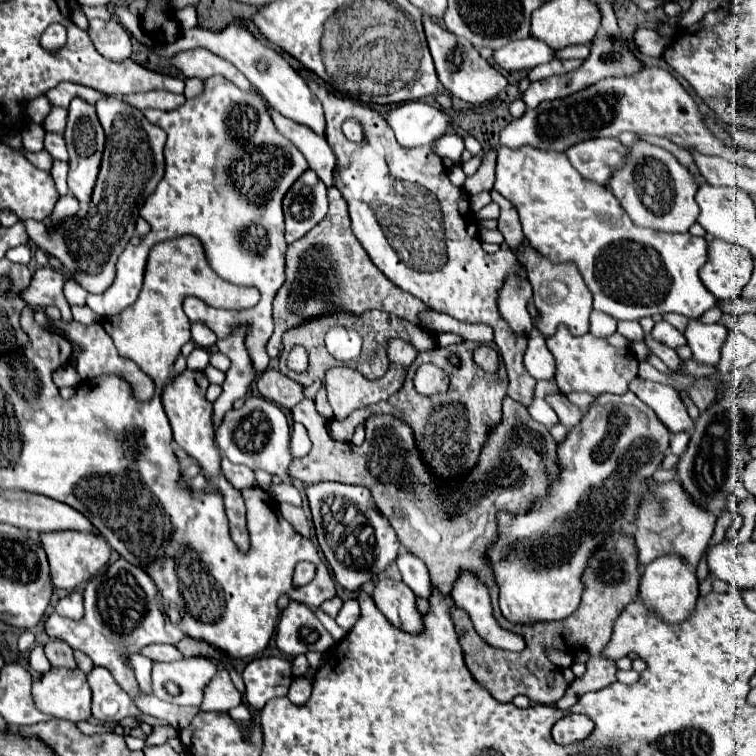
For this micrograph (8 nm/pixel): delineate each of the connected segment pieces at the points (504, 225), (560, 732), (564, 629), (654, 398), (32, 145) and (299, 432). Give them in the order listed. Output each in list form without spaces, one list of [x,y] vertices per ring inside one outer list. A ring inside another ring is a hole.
[[[491,189],[491,199],[501,207],[501,215],[499,215],[499,231],[505,237],[505,243],[511,247],[511,251],[521,245],[523,235],[521,235],[521,225],[517,219],[517,211],[515,207],[503,197],[499,195],[495,189]]]
[[[570,713],[553,726],[552,737],[556,743],[567,745],[589,737],[591,731],[593,731],[593,721],[589,717]]]
[[[613,533],[593,553],[595,555],[589,557],[589,563],[581,577],[581,581],[583,581],[581,607],[567,619],[551,621],[551,623],[527,623],[527,625],[511,623],[501,615],[499,607],[495,607],[495,603],[493,603],[493,613],[497,615],[497,621],[503,623],[509,631],[513,631],[525,639],[526,647],[521,653],[489,647],[487,643],[481,643],[481,637],[473,631],[473,623],[469,623],[469,619],[467,619],[469,615],[465,615],[465,611],[461,611],[461,609],[451,611],[451,619],[453,619],[455,631],[459,635],[459,641],[461,641],[463,653],[465,653],[465,663],[467,663],[471,675],[481,685],[485,685],[497,701],[509,703],[515,695],[527,695],[531,701],[547,703],[547,705],[557,701],[555,703],[557,709],[569,709],[571,705],[575,705],[579,701],[581,695],[603,689],[617,681],[617,677],[615,677],[617,665],[613,659],[603,657],[603,649],[607,647],[607,643],[611,639],[613,619],[617,619],[617,615],[623,611],[623,607],[627,603],[631,603],[639,597],[641,573],[639,573],[639,563],[637,563],[637,547],[629,533]],[[545,645],[561,649],[561,651],[573,652],[582,647],[589,653],[589,661],[593,661],[593,666],[589,663],[587,671],[581,677],[577,677],[567,689],[567,681],[563,679],[561,669],[557,669],[545,657]]]
[[[635,377],[629,383],[629,391],[633,391],[643,403],[647,403],[657,413],[657,417],[669,427],[671,433],[693,429],[693,421],[687,415],[687,407],[671,385]]]
[[[29,123],[29,125],[23,127],[21,135],[23,135],[23,147],[25,147],[27,151],[37,153],[37,151],[43,149],[43,137],[45,137],[45,131],[43,131],[41,125]]]
[[[294,423],[291,434],[291,453],[295,457],[303,457],[309,453],[312,443],[306,428],[301,423]]]

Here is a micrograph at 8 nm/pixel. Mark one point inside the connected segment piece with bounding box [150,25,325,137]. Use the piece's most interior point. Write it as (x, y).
(277, 81)

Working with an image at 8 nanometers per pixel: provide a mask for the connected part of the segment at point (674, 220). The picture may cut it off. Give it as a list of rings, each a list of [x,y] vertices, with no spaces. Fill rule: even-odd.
[[[635,141],[619,169],[611,173],[609,189],[621,201],[623,209],[633,223],[641,227],[653,227],[659,231],[685,233],[699,215],[695,193],[699,189],[693,173],[681,165],[667,149]]]

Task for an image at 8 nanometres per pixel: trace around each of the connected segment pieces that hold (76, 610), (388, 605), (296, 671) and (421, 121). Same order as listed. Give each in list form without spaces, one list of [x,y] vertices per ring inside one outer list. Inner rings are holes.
[[[73,591],[73,593],[65,595],[63,599],[59,599],[55,609],[63,617],[79,621],[83,617],[83,591]]]
[[[379,579],[373,589],[377,609],[381,609],[389,623],[411,635],[419,635],[425,629],[423,615],[419,613],[415,599],[417,597],[409,587],[405,587],[405,583],[393,579]]]
[[[298,655],[292,660],[292,676],[304,676],[310,669],[306,655]]]
[[[407,101],[393,107],[385,115],[385,121],[403,147],[427,145],[445,135],[451,125],[447,113],[421,101]]]

